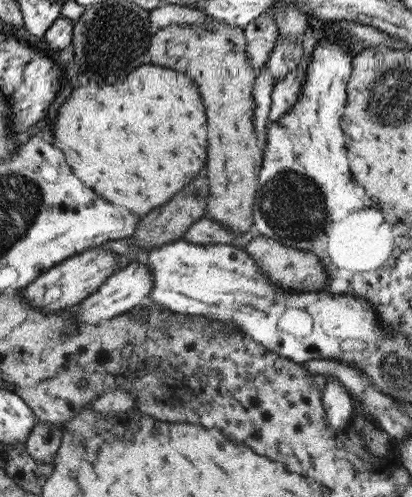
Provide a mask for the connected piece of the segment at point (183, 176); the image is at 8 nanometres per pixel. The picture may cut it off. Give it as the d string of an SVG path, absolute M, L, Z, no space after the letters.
M139 66L121 84L115 86L81 86L75 88L67 100L56 109L51 128L55 142L63 152L73 174L103 200L123 206L131 216L144 217L147 212L165 204L175 192L187 186L203 168L207 158L205 110L197 94L197 86L181 72L161 66Z

